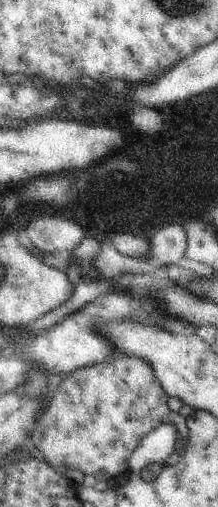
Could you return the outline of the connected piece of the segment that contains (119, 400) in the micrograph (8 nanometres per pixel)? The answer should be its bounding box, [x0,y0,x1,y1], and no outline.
[30,355,187,482]

